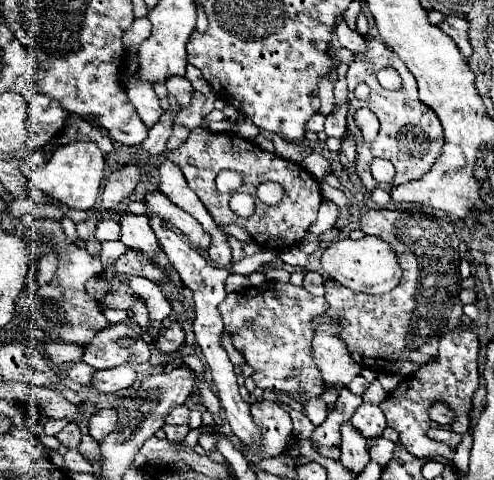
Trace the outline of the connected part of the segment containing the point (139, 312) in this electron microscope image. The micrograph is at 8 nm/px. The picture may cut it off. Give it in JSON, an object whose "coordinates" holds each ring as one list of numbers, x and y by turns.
{"coordinates":[[135,298,135,300,133,300,133,314,135,314,135,320,139,322,139,326,141,326,143,330,147,330,147,328,151,326,149,316,147,316,147,306,145,306,145,302,143,302,141,298]]}

